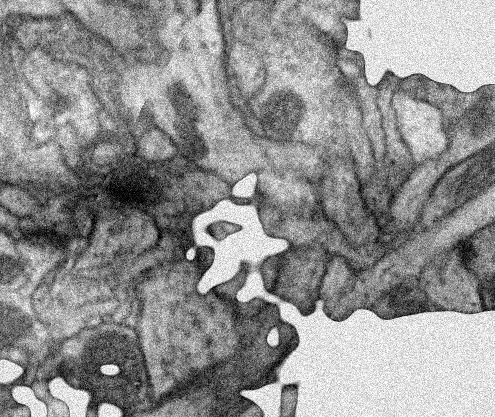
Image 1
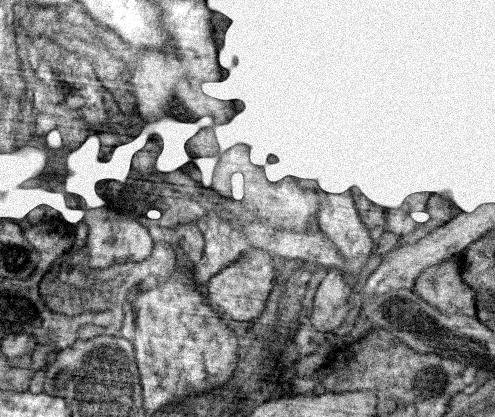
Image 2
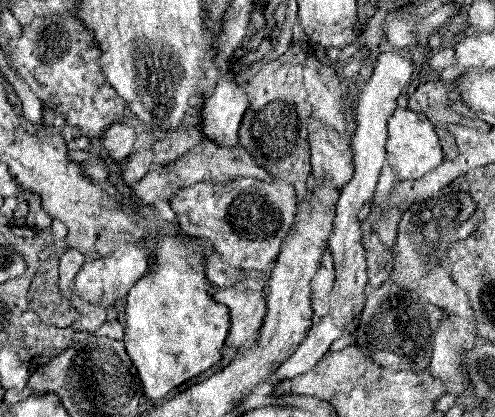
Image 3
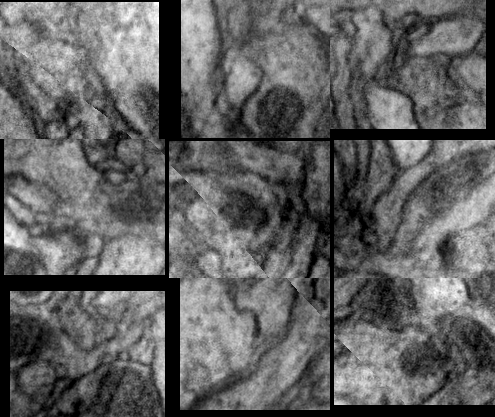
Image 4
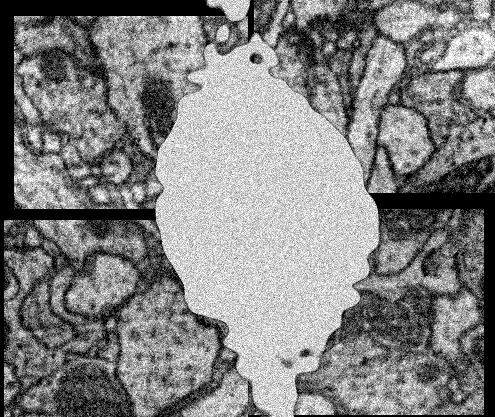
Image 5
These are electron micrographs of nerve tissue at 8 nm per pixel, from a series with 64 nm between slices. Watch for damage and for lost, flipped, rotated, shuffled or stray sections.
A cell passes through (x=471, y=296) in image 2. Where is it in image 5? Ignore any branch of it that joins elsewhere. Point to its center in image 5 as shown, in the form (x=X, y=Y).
(x=453, y=317)

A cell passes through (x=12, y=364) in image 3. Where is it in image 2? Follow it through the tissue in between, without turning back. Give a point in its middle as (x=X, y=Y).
(x=14, y=346)

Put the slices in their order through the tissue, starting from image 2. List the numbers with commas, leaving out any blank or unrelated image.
2, 1, 4, 5, 3

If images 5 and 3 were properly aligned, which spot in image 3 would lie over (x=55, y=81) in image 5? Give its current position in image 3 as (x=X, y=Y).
(x=55, y=55)

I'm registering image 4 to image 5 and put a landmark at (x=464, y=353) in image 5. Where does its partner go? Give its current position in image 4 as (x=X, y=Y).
(x=454, y=340)

